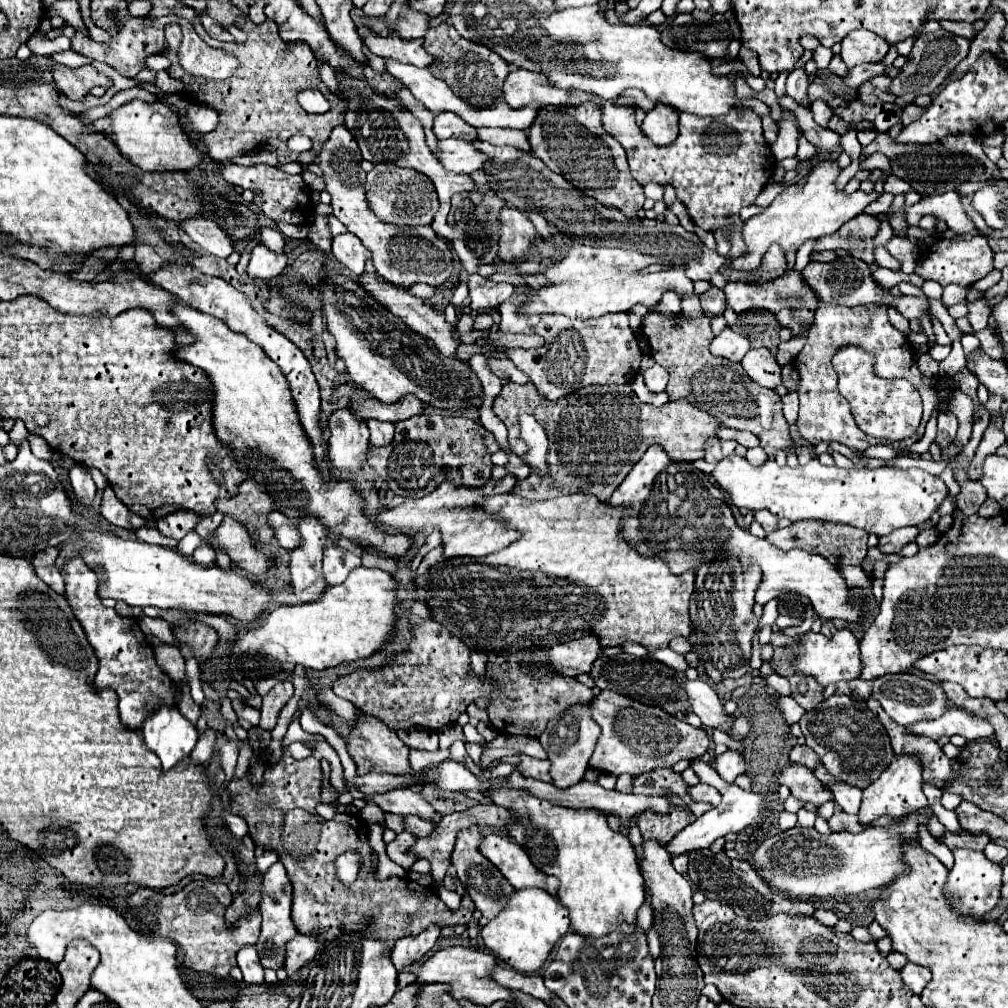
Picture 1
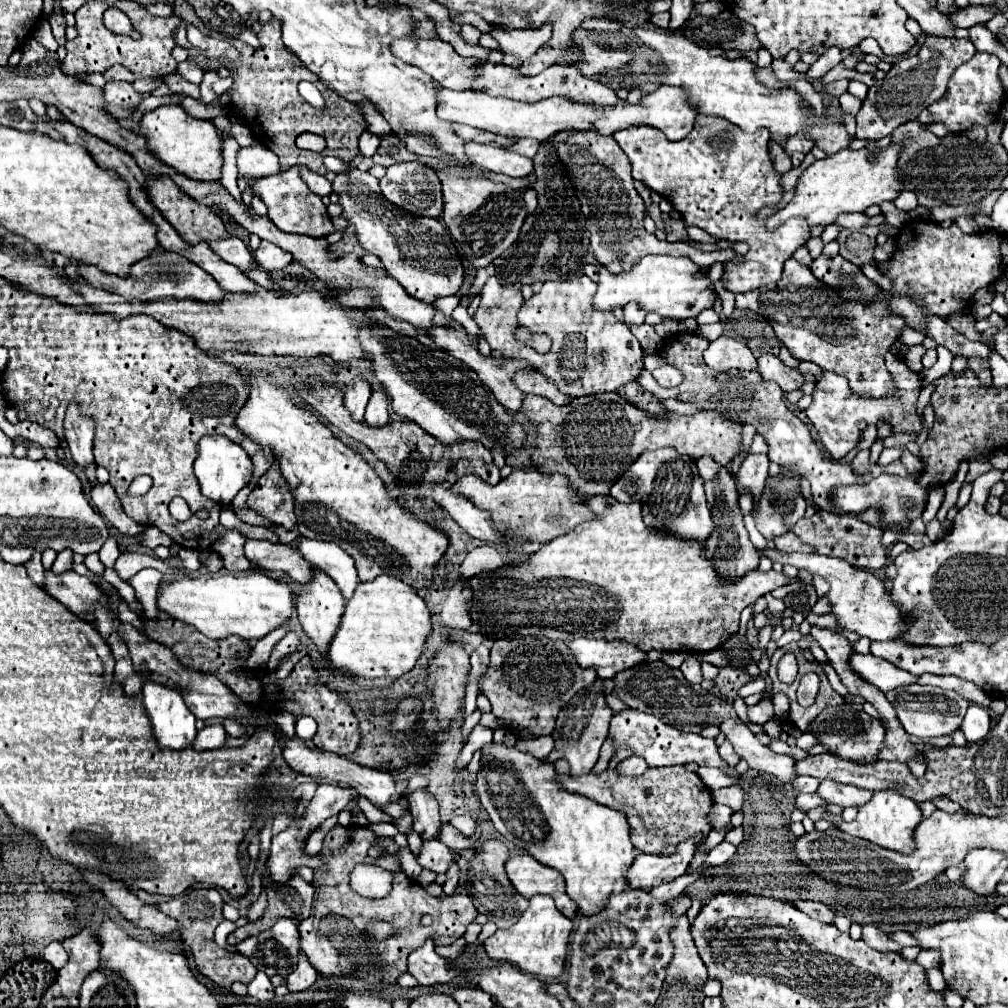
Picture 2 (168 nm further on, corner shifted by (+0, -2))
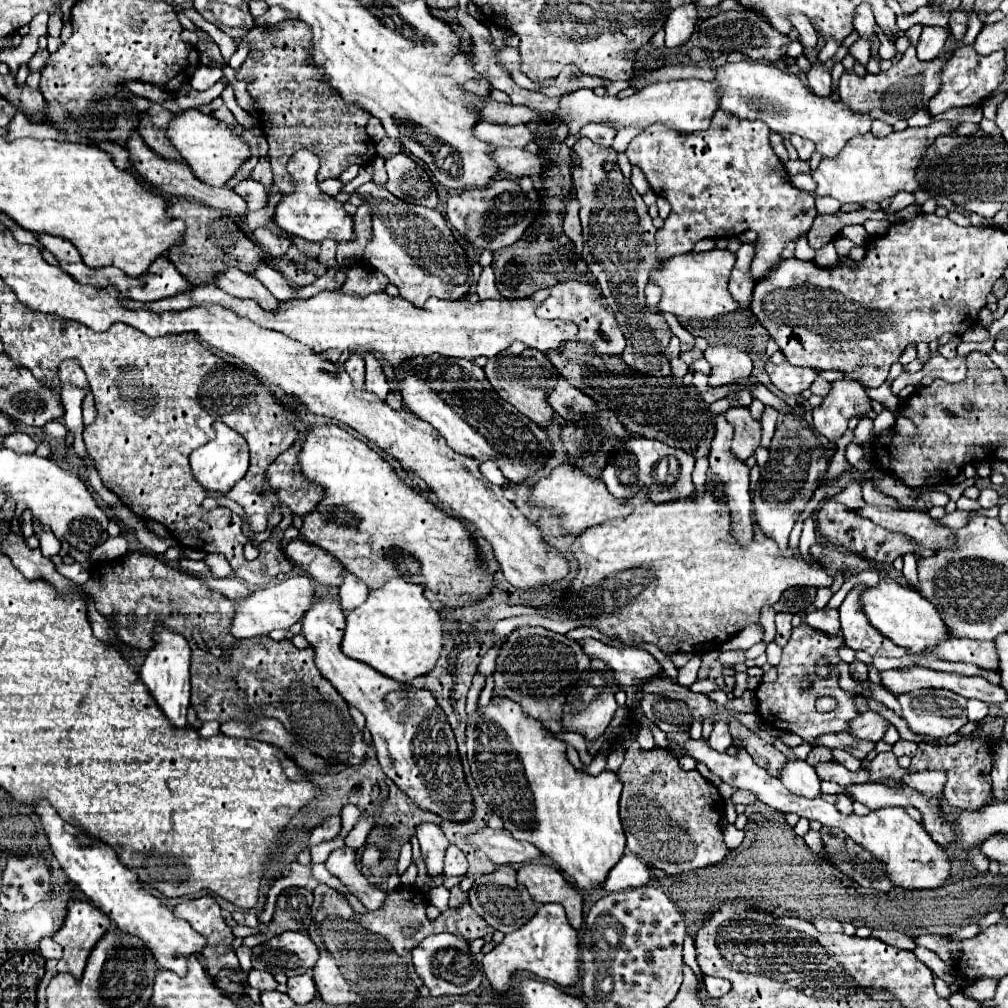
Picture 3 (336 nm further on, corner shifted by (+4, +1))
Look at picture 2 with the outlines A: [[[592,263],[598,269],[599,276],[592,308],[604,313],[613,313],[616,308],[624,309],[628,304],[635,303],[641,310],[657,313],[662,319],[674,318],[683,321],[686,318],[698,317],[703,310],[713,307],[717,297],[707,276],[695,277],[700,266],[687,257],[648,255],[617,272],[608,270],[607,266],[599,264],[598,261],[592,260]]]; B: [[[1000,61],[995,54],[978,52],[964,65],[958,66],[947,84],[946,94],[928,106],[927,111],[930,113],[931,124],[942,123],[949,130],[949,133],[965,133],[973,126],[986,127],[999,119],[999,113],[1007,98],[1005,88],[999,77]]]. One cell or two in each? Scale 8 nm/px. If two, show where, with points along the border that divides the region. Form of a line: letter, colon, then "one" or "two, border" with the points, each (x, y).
A: one
B: one

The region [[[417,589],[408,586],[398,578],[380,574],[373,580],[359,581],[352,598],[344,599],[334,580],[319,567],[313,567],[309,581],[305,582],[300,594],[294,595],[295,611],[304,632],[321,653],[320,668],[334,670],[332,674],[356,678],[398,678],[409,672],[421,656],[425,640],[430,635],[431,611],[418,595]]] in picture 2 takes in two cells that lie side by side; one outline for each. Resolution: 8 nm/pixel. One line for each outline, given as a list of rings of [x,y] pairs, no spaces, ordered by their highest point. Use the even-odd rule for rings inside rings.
[[[313,567],[310,572],[309,581],[305,582],[300,590],[300,594],[294,595],[295,611],[298,614],[300,624],[304,632],[315,644],[321,655],[328,649],[333,634],[336,633],[337,626],[340,624],[340,618],[344,613],[345,602],[342,593],[334,580],[325,574],[319,567]]]
[[[386,574],[357,582],[352,598],[345,602],[336,633],[321,656],[320,668],[353,679],[382,676],[395,679],[409,672],[421,656],[432,630],[431,611],[416,592],[417,589]]]

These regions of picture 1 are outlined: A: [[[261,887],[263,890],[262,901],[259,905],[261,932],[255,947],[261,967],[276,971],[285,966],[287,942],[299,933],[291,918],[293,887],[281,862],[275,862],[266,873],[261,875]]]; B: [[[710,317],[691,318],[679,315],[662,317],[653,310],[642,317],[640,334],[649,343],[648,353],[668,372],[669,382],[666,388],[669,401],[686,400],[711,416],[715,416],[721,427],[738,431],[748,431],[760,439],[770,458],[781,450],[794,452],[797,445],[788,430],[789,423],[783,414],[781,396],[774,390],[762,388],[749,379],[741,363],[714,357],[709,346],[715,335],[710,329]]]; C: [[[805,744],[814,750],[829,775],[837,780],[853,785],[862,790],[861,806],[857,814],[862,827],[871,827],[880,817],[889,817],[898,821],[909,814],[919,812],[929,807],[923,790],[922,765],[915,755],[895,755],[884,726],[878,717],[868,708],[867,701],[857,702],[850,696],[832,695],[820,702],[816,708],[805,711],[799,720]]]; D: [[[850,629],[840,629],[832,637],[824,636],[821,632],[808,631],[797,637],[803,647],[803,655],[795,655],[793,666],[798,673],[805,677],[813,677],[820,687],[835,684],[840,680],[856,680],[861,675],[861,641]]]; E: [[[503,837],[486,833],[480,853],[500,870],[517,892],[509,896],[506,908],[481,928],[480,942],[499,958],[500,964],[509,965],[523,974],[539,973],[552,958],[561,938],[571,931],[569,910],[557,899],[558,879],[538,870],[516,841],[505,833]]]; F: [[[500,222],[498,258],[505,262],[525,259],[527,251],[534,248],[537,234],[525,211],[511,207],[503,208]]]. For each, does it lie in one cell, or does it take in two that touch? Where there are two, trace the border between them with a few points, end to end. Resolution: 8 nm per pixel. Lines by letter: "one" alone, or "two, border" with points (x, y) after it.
A: one
B: one
C: two, border (897, 756), (880, 775), (861, 789)
D: one
E: two, border (517, 890), (535, 886), (556, 897)
F: one

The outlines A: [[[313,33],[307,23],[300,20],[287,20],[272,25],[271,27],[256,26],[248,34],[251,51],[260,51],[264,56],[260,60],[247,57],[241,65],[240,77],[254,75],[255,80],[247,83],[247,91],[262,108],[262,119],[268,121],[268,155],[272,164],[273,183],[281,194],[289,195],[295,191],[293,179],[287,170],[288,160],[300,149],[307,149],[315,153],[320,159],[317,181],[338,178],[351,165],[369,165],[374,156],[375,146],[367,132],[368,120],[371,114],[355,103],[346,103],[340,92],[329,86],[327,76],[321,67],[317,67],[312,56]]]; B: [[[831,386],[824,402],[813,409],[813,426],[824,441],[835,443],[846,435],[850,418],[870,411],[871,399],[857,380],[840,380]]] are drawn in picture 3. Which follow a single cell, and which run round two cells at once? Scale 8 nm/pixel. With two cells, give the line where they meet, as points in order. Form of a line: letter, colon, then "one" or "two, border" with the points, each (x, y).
A: one
B: one

